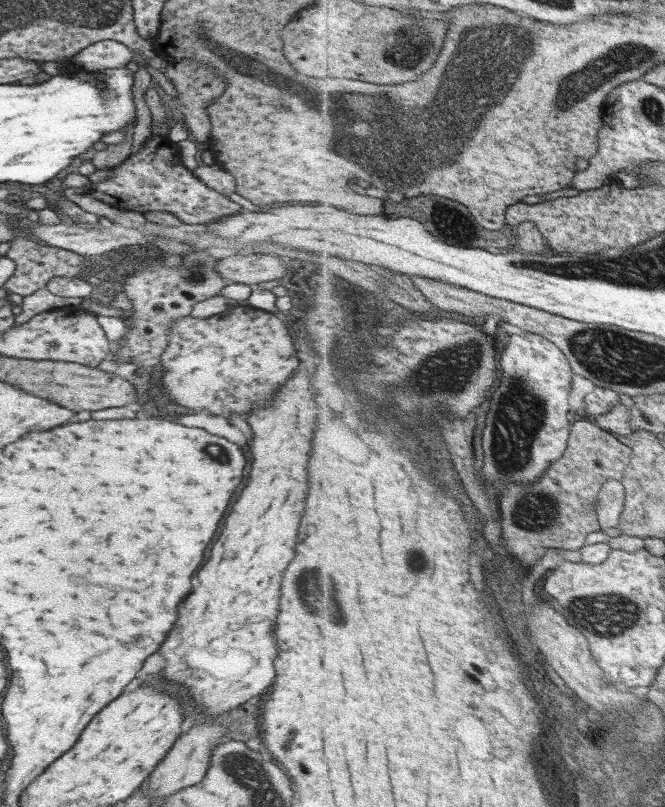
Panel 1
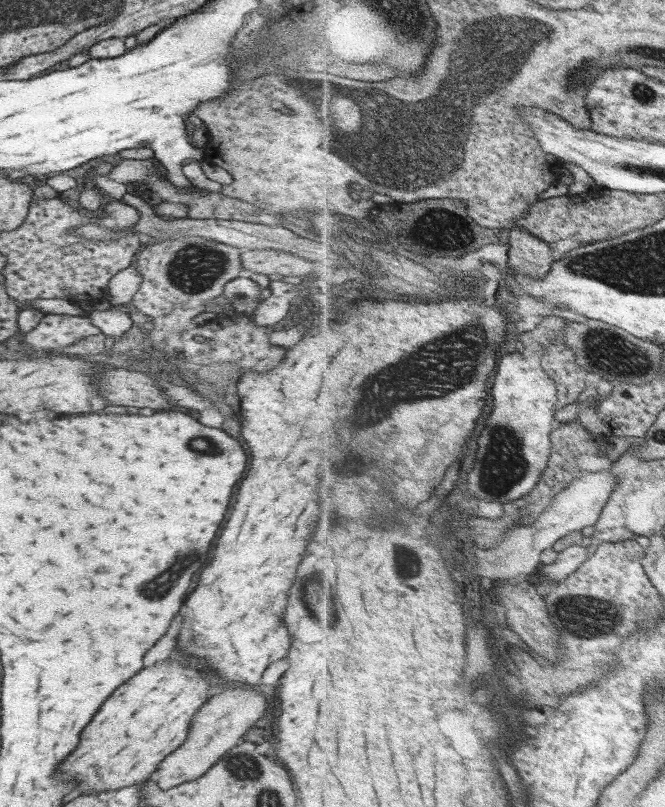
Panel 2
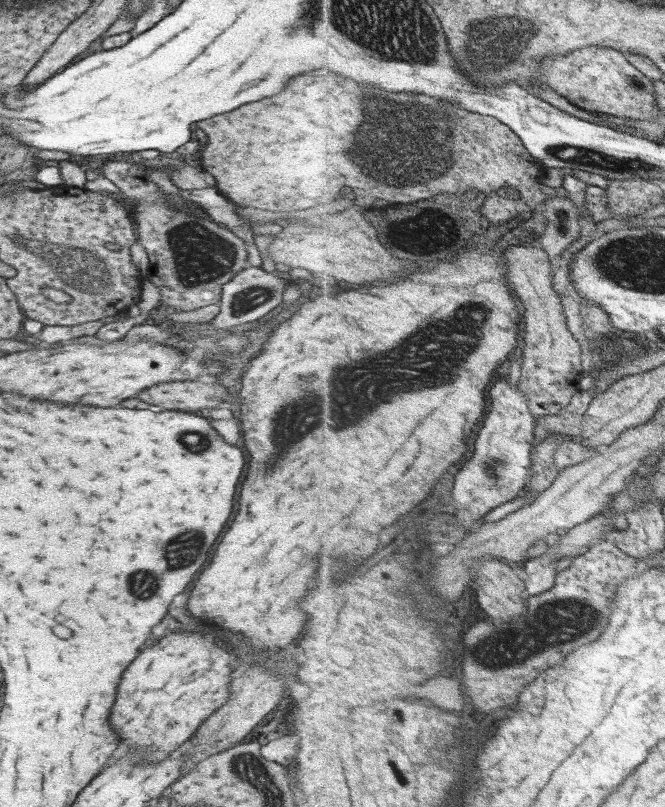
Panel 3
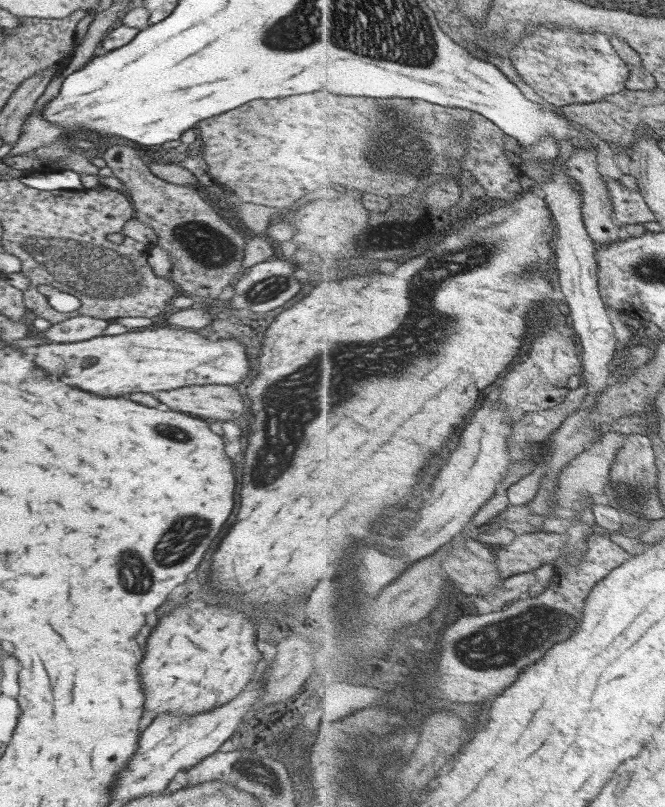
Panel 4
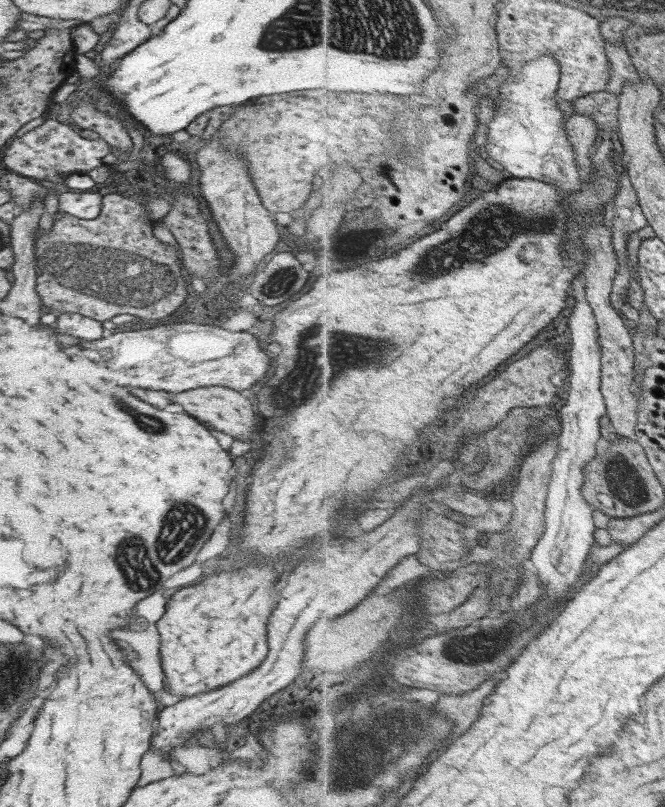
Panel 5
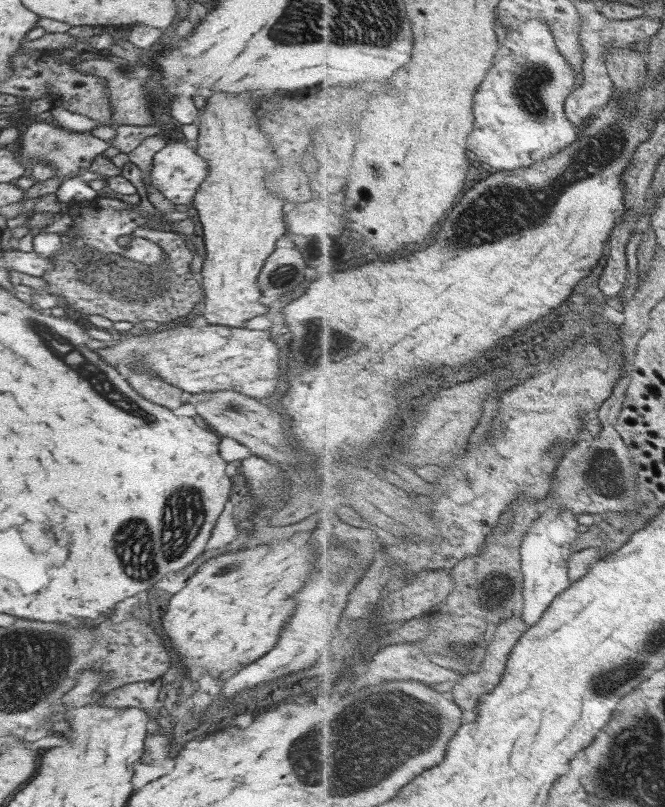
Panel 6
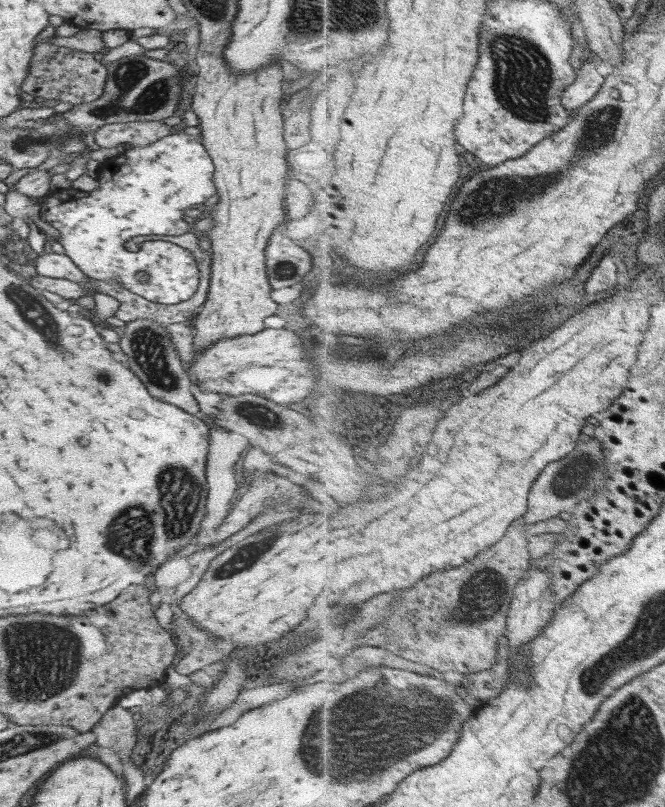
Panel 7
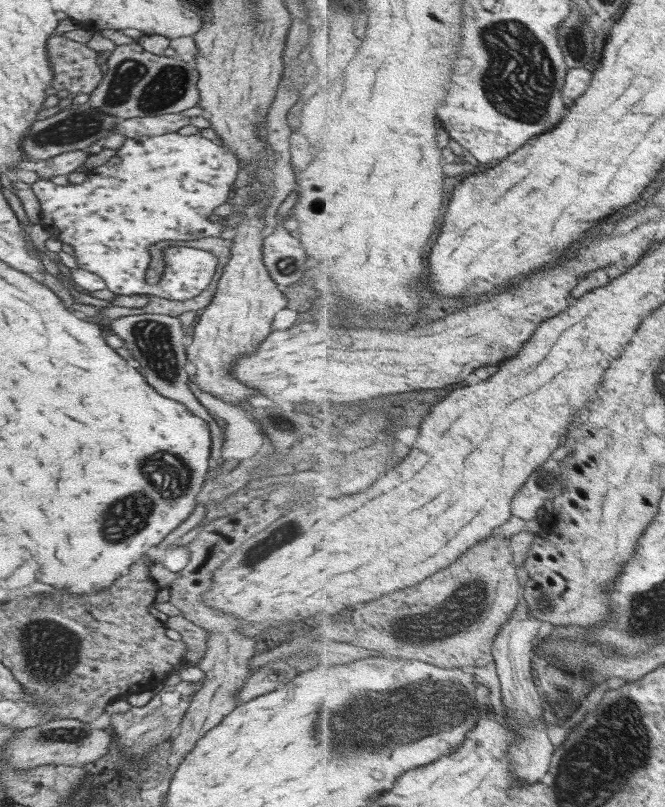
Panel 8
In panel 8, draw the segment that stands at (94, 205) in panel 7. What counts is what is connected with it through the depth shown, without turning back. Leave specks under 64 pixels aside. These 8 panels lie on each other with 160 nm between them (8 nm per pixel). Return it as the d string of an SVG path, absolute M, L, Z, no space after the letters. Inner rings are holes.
M166 132L166 133L165 133L165 134L162 134L162 135L159 135L159 136L139 136L139 135L136 135L136 137L135 137L135 138L127 138L127 139L125 139L125 140L124 140L124 142L123 142L123 144L122 144L122 145L121 145L121 146L120 146L120 147L119 147L119 149L117 149L117 151L115 151L115 155L114 155L114 156L111 156L111 157L110 157L110 158L109 158L109 159L108 159L108 160L107 160L107 161L106 161L106 162L105 162L105 163L104 163L104 164L103 164L103 165L100 165L100 166L97 166L97 167L95 167L95 168L92 168L92 169L91 169L91 171L89 171L89 172L88 172L88 173L87 173L87 174L86 174L86 177L85 177L85 180L84 180L84 181L82 181L82 182L81 182L81 183L80 183L80 184L72 184L72 183L68 183L68 184L67 184L67 185L63 185L63 186L60 186L60 185L54 185L54 184L53 184L53 182L51 182L51 181L49 181L49 180L41 180L41 179L38 179L38 180L37 180L37 181L35 181L35 182L34 182L34 183L33 183L33 184L32 184L32 185L30 185L30 187L31 187L31 188L32 188L32 191L33 191L33 194L34 194L34 195L35 195L35 196L36 196L36 199L37 199L37 200L38 200L38 203L39 203L39 206L40 206L40 221L39 221L39 222L38 222L38 224L40 224L40 225L41 225L41 226L42 226L42 228L43 228L43 229L44 229L44 230L46 230L46 231L48 231L48 232L50 232L50 234L51 234L51 235L52 235L52 240L53 240L53 241L54 241L54 242L55 242L55 243L62 243L62 242L65 242L65 244L69 244L69 246L71 246L71 248L72 248L72 249L73 249L73 258L74 258L74 259L75 259L75 264L76 264L76 265L77 265L77 267L78 267L78 268L81 268L81 269L82 269L82 270L85 270L85 271L86 271L86 272L91 272L91 273L92 273L92 274L93 274L93 275L96 275L96 276L99 276L99 278L101 278L101 280L103 280L103 281L104 281L104 283L105 283L105 287L106 287L106 288L107 288L107 289L108 289L108 290L109 290L109 291L111 291L111 292L112 292L112 293L114 293L114 294L115 294L115 295L125 295L125 296L131 296L131 295L146 295L146 296L149 296L149 295L150 295L150 296L153 296L153 297L158 297L158 298L161 298L161 299L167 299L167 300L169 300L169 301L170 301L170 303L173 303L173 302L174 302L174 301L187 301L187 300L190 300L190 299L191 299L191 298L194 298L194 297L195 297L195 296L198 296L198 295L199 295L199 294L200 294L200 293L201 293L201 292L203 292L203 290L205 290L205 288L207 288L207 286L208 286L208 284L209 284L209 282L210 282L210 281L211 281L211 280L212 280L212 279L211 279L211 274L197 274L197 276L199 276L199 278L193 278L193 276L177 276L177 278L175 278L175 276L169 276L169 280L167 280L167 278L163 278L163 280L161 280L161 282L159 282L159 284L157 284L157 283L155 283L155 284L153 284L153 285L148 285L148 284L147 284L147 283L145 283L145 271L146 271L146 269L147 269L147 262L150 262L150 260L151 260L151 259L150 259L150 258L149 258L149 253L148 253L148 252L147 252L147 247L148 247L148 246L149 246L149 245L151 245L151 244L155 244L155 243L156 243L156 242L159 242L159 241L162 241L162 240L186 240L186 241L192 241L192 240L199 240L199 239L202 239L202 238L205 238L205 237L217 237L217 236L218 236L218 235L219 235L219 234L220 234L220 233L221 233L221 232L222 232L222 231L223 231L223 230L225 230L225 229L227 229L227 228L226 228L226 227L224 227L224 226L223 226L223 225L219 225L219 221L218 221L218 222L215 222L215 221L214 221L214 222L212 222L212 221L209 221L209 220L207 220L207 218L209 218L209 212L211 212L211 210L213 210L213 209L214 209L214 208L217 208L217 206L221 206L221 204L223 204L223 202L226 202L226 198L227 198L227 194L229 194L229 189L231 189L231 185L232 185L232 184L233 184L233 180L235 180L235 176L237 176L237 170L238 170L238 169L239 169L239 167L238 167L238 166L237 166L237 160L236 160L236 158L235 158L235 157L234 157L234 156L233 156L233 154L231 154L231 153L230 153L230 152L229 152L229 151L228 151L228 150L227 150L227 149L226 149L226 148L223 148L223 147L222 147L222 146L220 146L220 145L219 145L219 144L218 144L218 145L217 145L217 144L214 144L214 143L213 143L213 142L212 142L212 141L211 141L211 140L208 140L208 139L205 139L205 138L204 138L204 137L201 137L201 135L200 135L200 134L199 134L199 132L198 132L198 133L196 133L196 134L191 134L191 135L181 135L181 134L178 134L178 133L176 133L176 132L169 132L169 133L167 133L167 132ZM71 214L73 214L73 216L77 216L77 220L69 220L69 221L54 221L54 218L55 218L55 220L57 220L57 218L64 218L64 220L68 220L68 218L70 218L70 216L71 216ZM167 282L173 282L173 284L175 284L175 286L177 286L177 290L179 290L179 292L173 292L173 290L165 290L165 288L167 288Z

